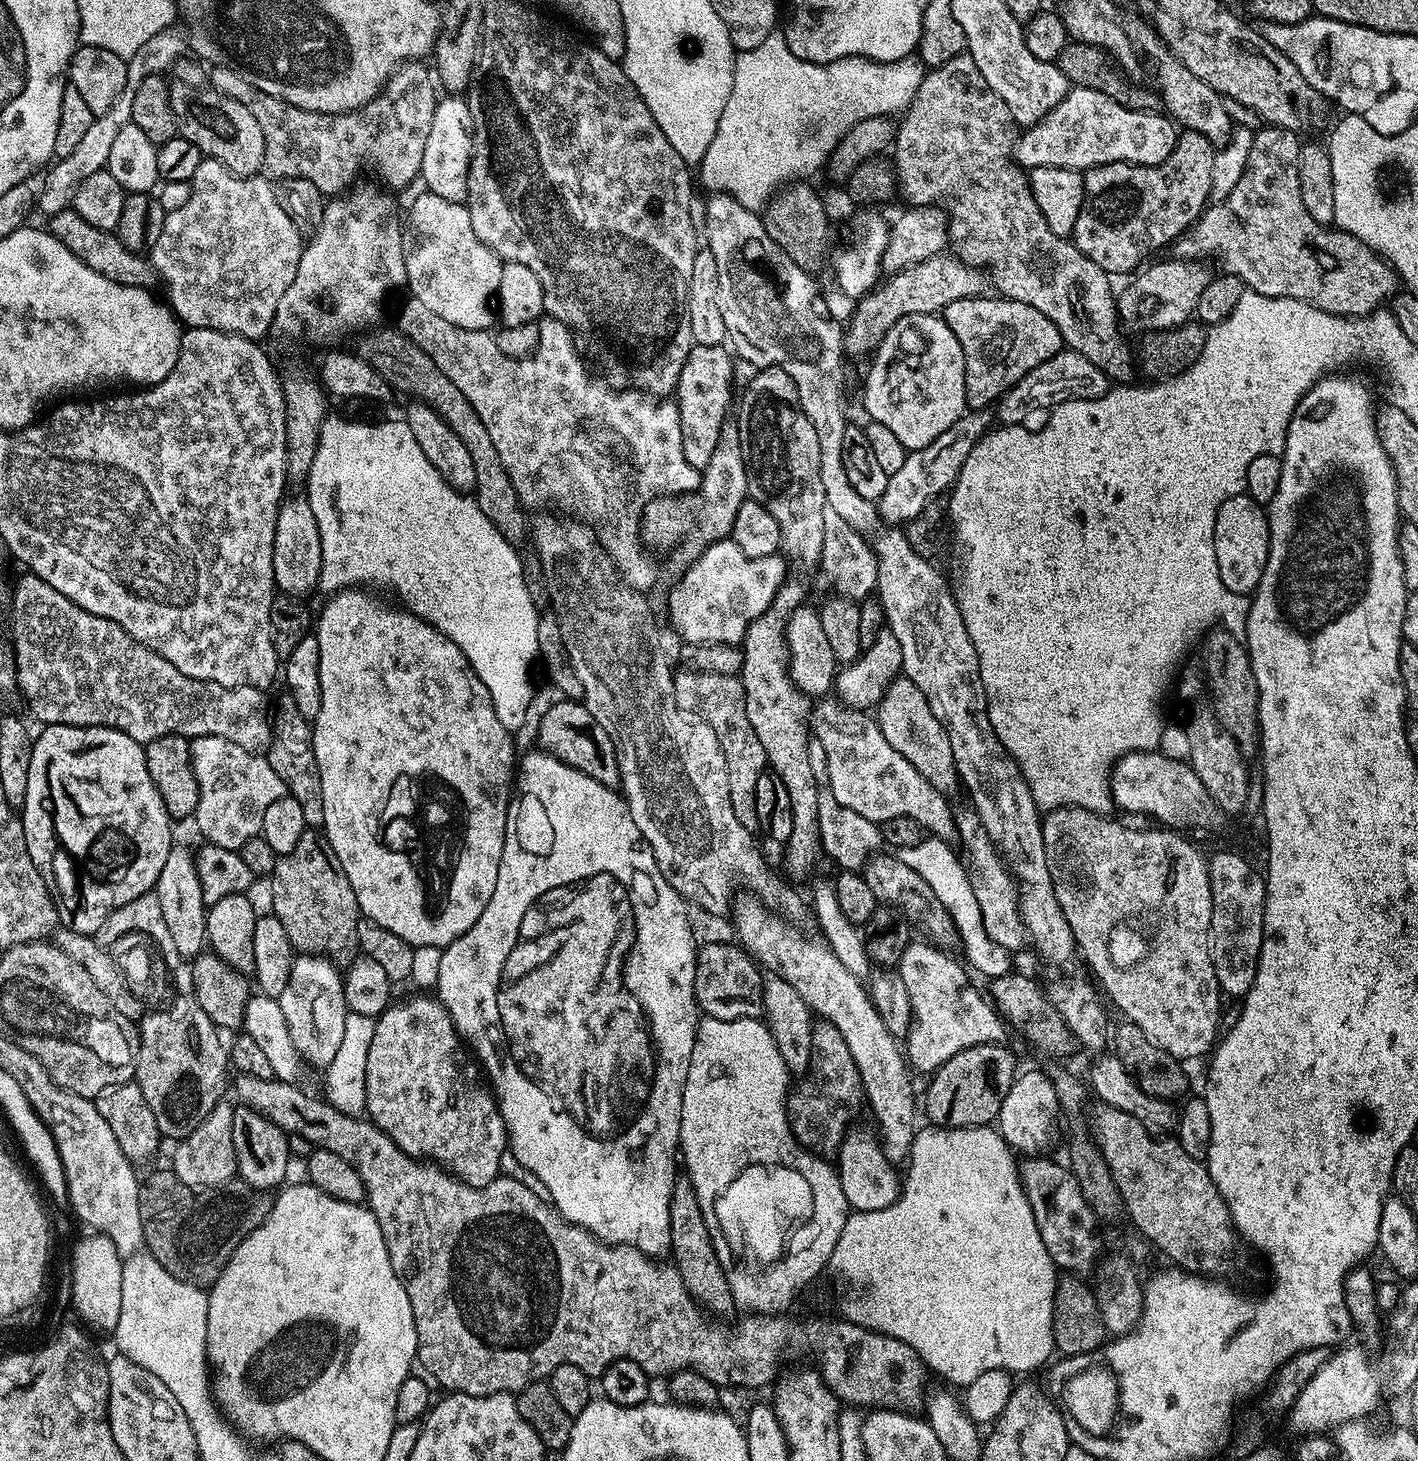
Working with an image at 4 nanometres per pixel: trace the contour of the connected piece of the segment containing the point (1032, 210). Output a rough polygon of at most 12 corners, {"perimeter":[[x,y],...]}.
{"perimeter":[[967,54],[925,71],[899,195],[1109,381],[1138,364],[1109,273],[1054,234],[1016,119]]}

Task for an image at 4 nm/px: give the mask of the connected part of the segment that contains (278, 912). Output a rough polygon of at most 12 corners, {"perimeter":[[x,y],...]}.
{"perimeter":[[319,831],[271,874],[271,915],[300,954],[358,955],[354,886]]}

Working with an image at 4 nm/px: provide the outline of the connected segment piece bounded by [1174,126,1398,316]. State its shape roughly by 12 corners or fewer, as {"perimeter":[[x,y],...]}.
{"perimeter":[[1301,137],[1246,170],[1174,242],[1264,296],[1369,316],[1398,292],[1366,242],[1310,218]]}

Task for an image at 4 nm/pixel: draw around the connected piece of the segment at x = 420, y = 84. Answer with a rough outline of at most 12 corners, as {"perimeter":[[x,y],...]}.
{"perimeter":[[400,65],[355,112],[302,110],[227,66],[212,87],[258,118],[263,175],[325,197],[369,160],[383,187],[420,175],[438,99]]}

